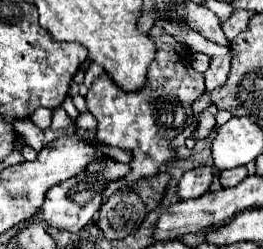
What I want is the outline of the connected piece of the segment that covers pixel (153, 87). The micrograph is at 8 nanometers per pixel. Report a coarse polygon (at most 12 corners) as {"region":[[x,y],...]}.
{"region":[[152,26],[142,92],[106,74],[86,104],[96,138],[130,150],[130,174],[104,198],[178,160],[172,140],[206,92],[190,52]]}

